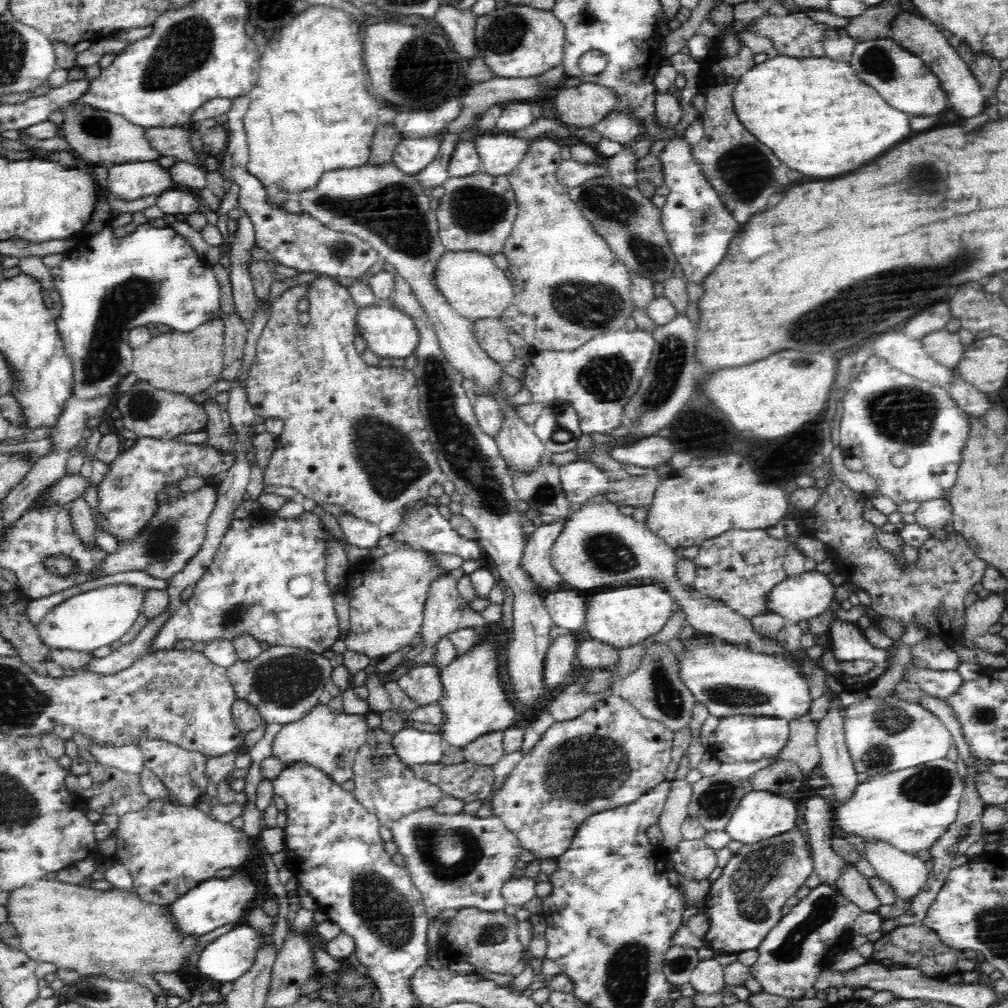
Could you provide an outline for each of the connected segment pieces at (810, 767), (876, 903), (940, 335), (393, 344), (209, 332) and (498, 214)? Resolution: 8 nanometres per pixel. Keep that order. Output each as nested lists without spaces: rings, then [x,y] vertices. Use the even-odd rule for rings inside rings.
[[[812,718],[790,723],[790,738],[786,748],[778,754],[777,760],[794,762],[805,774],[819,770],[822,760],[818,746],[818,732]]]
[[[853,865],[848,867],[837,889],[862,912],[876,913],[881,905],[880,899],[870,888],[867,878],[860,874]]]
[[[946,328],[927,332],[919,341],[932,360],[948,368],[957,366],[964,352],[960,337]]]
[[[378,303],[367,307],[358,307],[355,314],[355,331],[358,338],[367,344],[368,350],[380,358],[406,358],[412,354],[418,340],[418,333],[412,320],[394,305]]]
[[[220,319],[199,324],[189,331],[154,334],[148,344],[133,349],[133,372],[139,381],[158,390],[193,395],[206,390],[220,380],[223,363],[224,325]]]
[[[478,171],[470,174],[470,176],[448,177],[442,182],[441,186],[444,195],[439,198],[439,206],[435,211],[435,217],[439,227],[439,236],[445,250],[479,252],[489,257],[500,253],[506,238],[512,230],[517,213],[517,202],[506,176],[489,176]]]

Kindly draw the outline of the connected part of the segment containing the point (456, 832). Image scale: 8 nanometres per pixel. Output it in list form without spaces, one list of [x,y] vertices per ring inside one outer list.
[[[424,805],[394,817],[388,827],[392,832],[391,841],[404,859],[402,868],[418,889],[429,920],[434,918],[442,922],[440,914],[450,908],[477,908],[481,911],[504,909],[506,902],[502,888],[512,878],[522,848],[518,837],[506,828],[498,815],[483,817],[466,811],[443,813],[435,805]]]

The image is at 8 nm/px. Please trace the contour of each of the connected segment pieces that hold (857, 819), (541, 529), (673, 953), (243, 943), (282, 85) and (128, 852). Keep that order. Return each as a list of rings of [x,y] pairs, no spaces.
[[[946,757],[931,760],[900,772],[875,775],[872,780],[860,784],[850,804],[835,807],[835,818],[842,827],[862,838],[876,837],[900,850],[917,854],[928,849],[956,820],[964,788],[956,763]]]
[[[558,515],[552,522],[535,527],[524,548],[524,569],[545,593],[557,590],[563,581],[562,574],[553,565],[552,551],[568,519]]]
[[[671,945],[666,951],[663,971],[674,987],[689,982],[692,971],[700,964],[698,949],[694,946]]]
[[[234,925],[201,951],[195,965],[196,972],[207,982],[221,985],[234,982],[252,966],[260,943],[248,925]]]
[[[308,4],[302,12],[296,13],[286,24],[267,35],[266,45],[262,46],[260,50],[261,59],[258,82],[256,82],[252,91],[248,92],[249,106],[243,121],[249,143],[248,169],[260,178],[263,185],[270,186],[270,184],[275,183],[280,187],[287,188],[288,191],[294,194],[296,191],[312,186],[324,170],[356,168],[364,165],[380,167],[392,163],[394,149],[401,138],[390,127],[390,124],[378,125],[378,112],[384,106],[378,102],[378,100],[381,100],[380,98],[377,96],[372,98],[373,92],[362,65],[362,46],[364,46],[364,43],[360,32],[362,32],[362,28],[358,26],[358,20],[350,12],[328,4]]]
[[[160,800],[150,801],[142,813],[122,816],[118,830],[116,860],[124,864],[134,877],[133,893],[146,904],[165,907],[173,900],[205,880],[214,878],[214,872],[220,868],[242,869],[251,854],[250,837],[235,822],[222,824],[212,820],[202,806],[181,804],[174,806]]]

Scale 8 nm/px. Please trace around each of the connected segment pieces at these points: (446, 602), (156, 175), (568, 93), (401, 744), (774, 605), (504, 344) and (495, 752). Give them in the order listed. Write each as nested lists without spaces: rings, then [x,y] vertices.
[[[446,577],[439,582],[436,582],[428,595],[428,601],[425,605],[424,618],[420,626],[420,638],[422,638],[422,648],[424,650],[437,649],[440,642],[452,635],[452,632],[461,630],[462,628],[488,628],[492,627],[486,623],[484,616],[481,613],[472,610],[468,607],[458,593],[455,578]]]
[[[153,161],[130,162],[108,168],[106,192],[118,200],[136,200],[174,188],[168,170]]]
[[[578,81],[574,86],[560,89],[556,106],[562,122],[570,129],[592,128],[602,115],[614,111],[613,93],[602,85]]]
[[[416,728],[398,730],[392,735],[391,743],[395,753],[410,764],[436,764],[444,754],[440,735]]]
[[[808,570],[778,584],[771,595],[771,608],[790,623],[822,616],[834,600],[836,588],[828,572]]]
[[[498,318],[475,320],[472,328],[474,340],[490,358],[501,364],[514,358],[514,349],[508,343],[508,331]]]
[[[501,732],[487,734],[463,748],[464,760],[476,766],[494,766],[505,754],[502,745]]]

